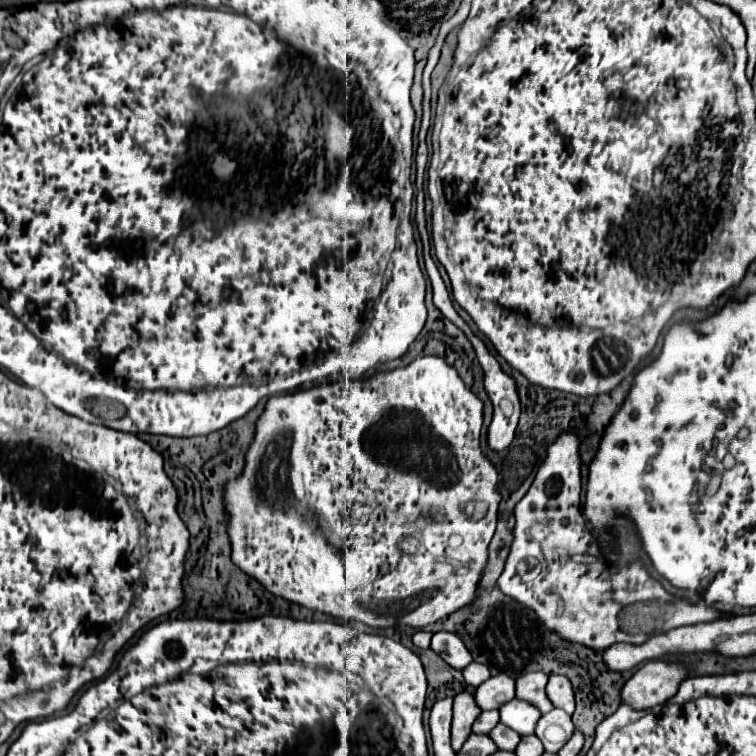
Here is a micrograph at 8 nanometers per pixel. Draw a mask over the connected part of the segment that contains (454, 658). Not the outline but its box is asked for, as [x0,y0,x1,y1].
[432,633,472,669]

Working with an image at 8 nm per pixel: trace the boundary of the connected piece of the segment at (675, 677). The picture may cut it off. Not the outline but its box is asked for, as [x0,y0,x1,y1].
[622,661,690,709]

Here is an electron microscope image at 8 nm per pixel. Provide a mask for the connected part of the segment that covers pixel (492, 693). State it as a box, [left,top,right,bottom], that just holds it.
[476,675,516,709]

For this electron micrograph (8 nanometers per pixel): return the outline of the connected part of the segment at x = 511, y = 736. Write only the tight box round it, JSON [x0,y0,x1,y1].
[490,723,520,751]

